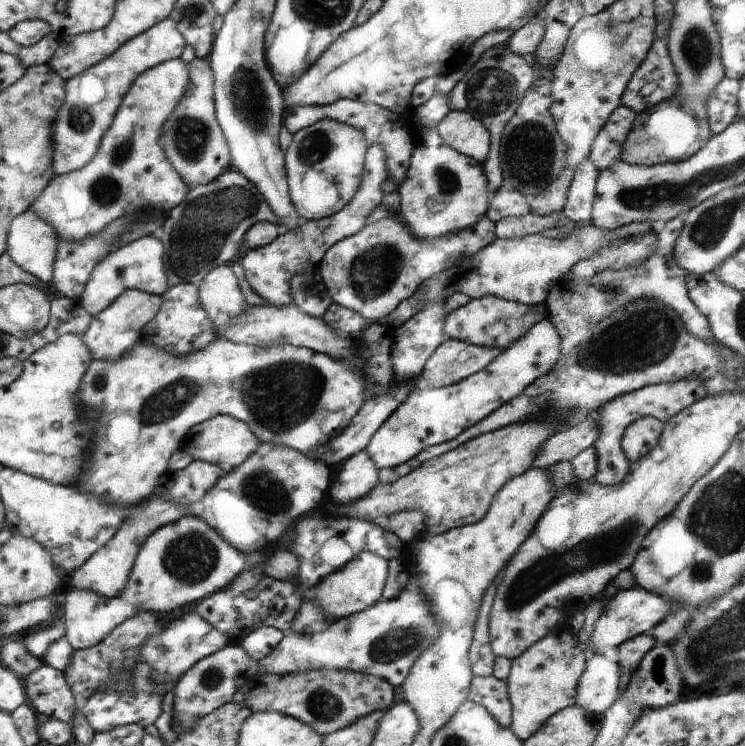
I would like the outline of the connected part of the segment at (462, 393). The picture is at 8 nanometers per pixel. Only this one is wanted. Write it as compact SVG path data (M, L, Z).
M544 317L516 344L503 350L490 362L486 369L471 374L464 381L444 388L416 388L408 398L394 410L374 434L365 450L376 468L396 468L420 450L452 440L466 428L478 424L502 404L517 398L536 378L548 374L560 359L562 344L557 327L552 320Z

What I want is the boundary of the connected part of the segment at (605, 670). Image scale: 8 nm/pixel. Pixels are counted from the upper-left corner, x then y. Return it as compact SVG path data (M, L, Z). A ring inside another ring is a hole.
M590 655L579 681L576 704L588 710L588 713L602 716L620 696L621 676L616 660L606 655Z

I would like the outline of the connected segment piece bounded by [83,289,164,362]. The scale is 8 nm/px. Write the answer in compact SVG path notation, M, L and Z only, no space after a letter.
M130 289L125 292L108 310L94 317L94 322L84 337L86 344L90 346L94 361L98 360L120 360L128 352L136 348L141 342L142 333L146 326L153 321L161 312L164 301L160 295L142 289Z

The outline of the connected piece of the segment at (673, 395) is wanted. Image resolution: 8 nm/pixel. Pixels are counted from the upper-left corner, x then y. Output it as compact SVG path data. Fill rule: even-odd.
M682 380L672 383L661 383L656 385L645 386L644 389L624 394L616 397L602 406L598 406L596 410L590 410L592 419L592 428L596 430L596 440L593 447L596 451L596 474L592 480L598 482L602 486L615 487L621 485L625 481L626 476L630 472L629 458L626 458L625 450L622 450L622 436L624 431L637 421L640 417L654 417L663 424L670 421L682 410L693 406L694 402L700 401L706 396L706 388L702 384L698 384L696 380Z

